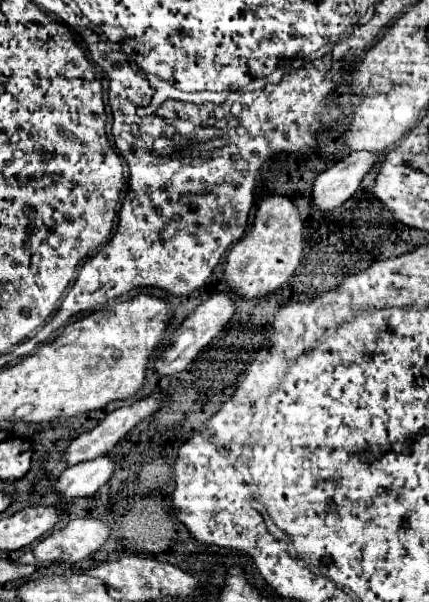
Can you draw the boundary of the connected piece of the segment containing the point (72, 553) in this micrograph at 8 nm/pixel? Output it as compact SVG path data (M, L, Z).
M94 517L74 519L64 529L54 531L40 543L34 543L26 553L22 553L16 563L18 565L34 565L38 563L78 563L96 549L100 549L110 537L110 527Z

